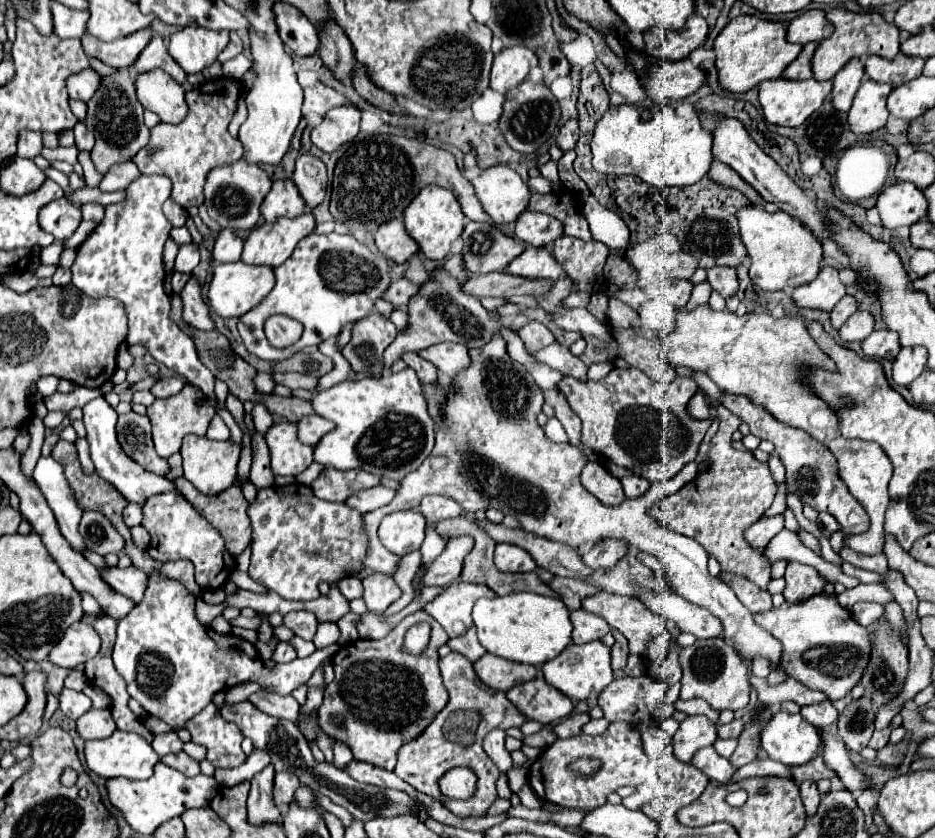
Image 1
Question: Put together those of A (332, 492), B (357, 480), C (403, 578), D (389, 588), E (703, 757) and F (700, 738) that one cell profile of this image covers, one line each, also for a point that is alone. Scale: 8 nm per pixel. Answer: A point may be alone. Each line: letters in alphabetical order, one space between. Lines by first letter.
A B
C
D
E
F

